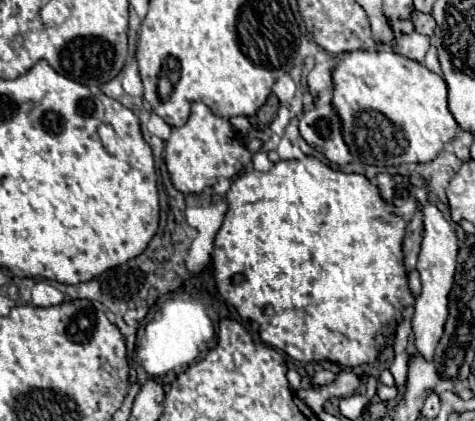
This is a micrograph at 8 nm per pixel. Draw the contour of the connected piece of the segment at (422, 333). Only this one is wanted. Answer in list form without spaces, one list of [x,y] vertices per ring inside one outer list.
[[[425,203],[423,211],[425,211],[425,229],[423,229],[423,243],[421,243],[421,253],[417,261],[423,289],[415,301],[411,329],[415,337],[415,351],[425,359],[433,359],[433,351],[445,331],[445,319],[449,317],[449,291],[453,289],[453,277],[457,271],[459,239],[451,223],[431,203]]]

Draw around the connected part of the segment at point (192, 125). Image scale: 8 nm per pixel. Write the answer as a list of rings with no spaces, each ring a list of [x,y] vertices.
[[[193,103],[191,117],[183,127],[175,127],[167,139],[167,171],[177,191],[181,193],[201,193],[205,187],[215,185],[219,179],[233,179],[245,163],[249,163],[251,153],[243,147],[239,135],[231,127],[229,119],[217,117],[203,103]]]

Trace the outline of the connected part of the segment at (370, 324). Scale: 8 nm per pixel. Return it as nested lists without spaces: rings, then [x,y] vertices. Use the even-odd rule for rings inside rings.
[[[303,157],[303,159],[291,159],[291,161],[277,161],[273,169],[267,173],[249,171],[237,177],[231,183],[231,189],[227,191],[225,197],[229,201],[229,211],[217,233],[215,251],[213,251],[217,289],[223,295],[223,299],[229,301],[245,321],[257,323],[263,343],[279,351],[285,351],[289,357],[297,361],[317,363],[325,359],[331,363],[339,363],[343,367],[375,363],[381,351],[395,337],[397,323],[403,321],[403,309],[415,301],[415,295],[411,293],[411,287],[409,287],[409,271],[405,271],[405,255],[401,251],[401,239],[405,237],[407,225],[405,225],[405,219],[401,219],[401,215],[397,215],[397,211],[393,211],[393,207],[389,207],[389,203],[381,199],[381,191],[377,191],[377,185],[373,185],[365,175],[343,173],[343,171],[327,167],[315,157]]]

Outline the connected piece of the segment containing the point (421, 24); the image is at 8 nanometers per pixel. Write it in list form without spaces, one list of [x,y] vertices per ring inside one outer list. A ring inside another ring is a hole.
[[[417,13],[417,17],[415,17],[415,31],[421,33],[421,35],[431,37],[433,35],[433,29],[435,29],[433,17],[431,15],[425,15],[425,13]]]

